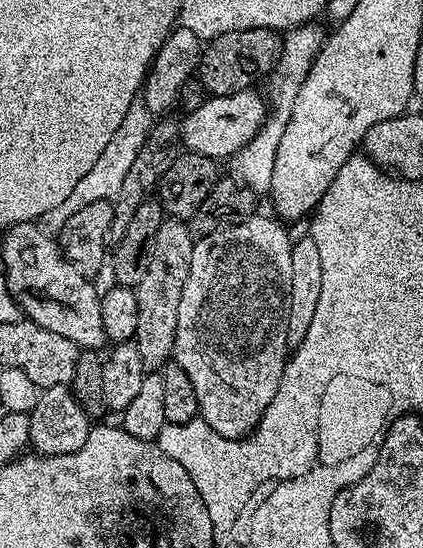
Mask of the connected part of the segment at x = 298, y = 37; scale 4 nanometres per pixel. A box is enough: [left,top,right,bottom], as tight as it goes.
[238,24,325,182]

